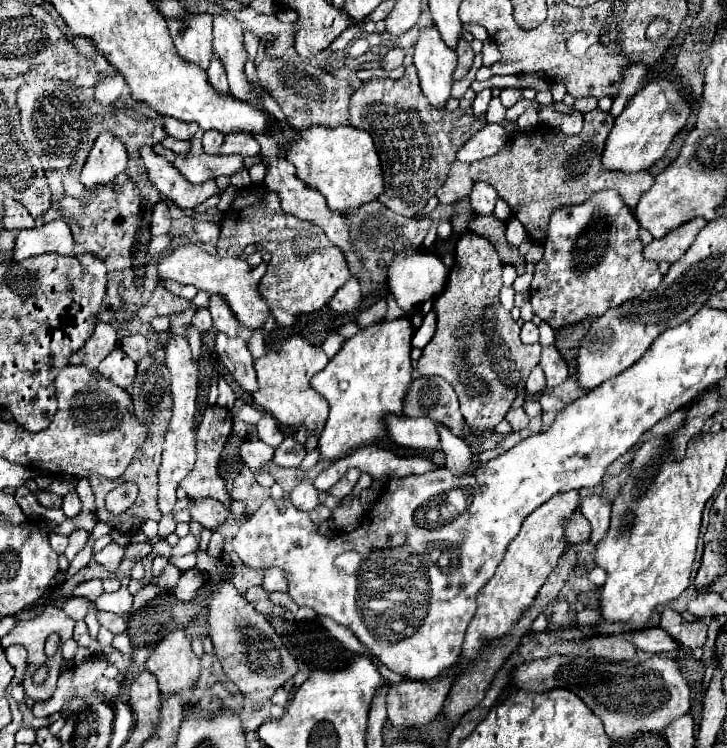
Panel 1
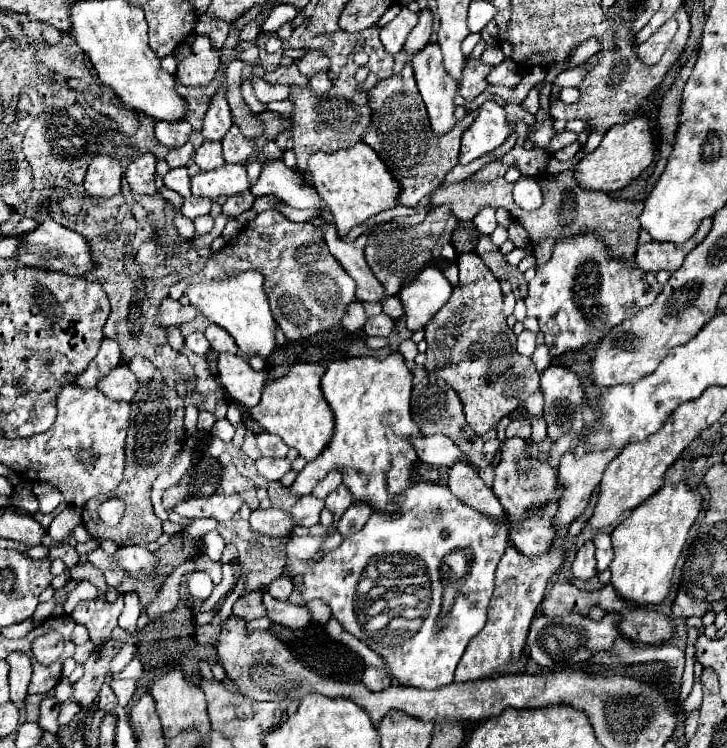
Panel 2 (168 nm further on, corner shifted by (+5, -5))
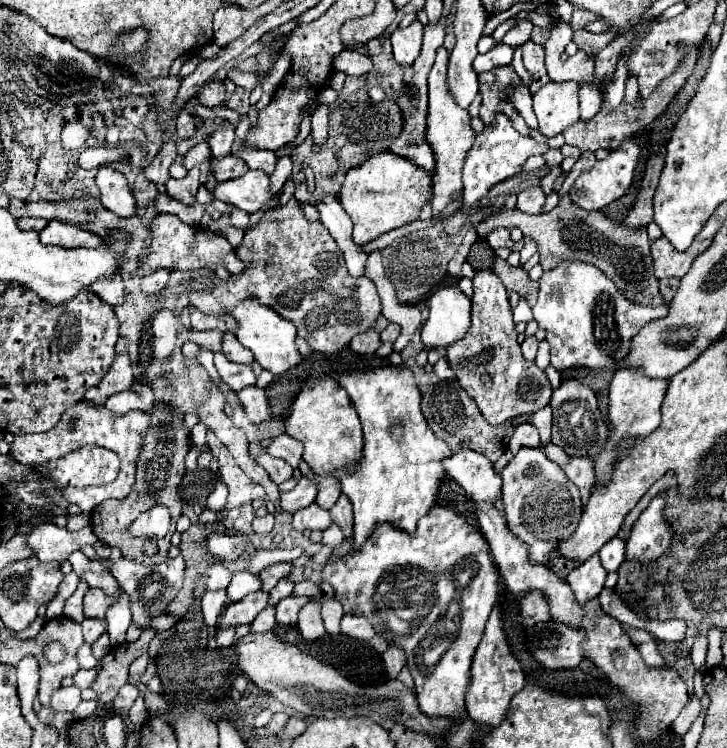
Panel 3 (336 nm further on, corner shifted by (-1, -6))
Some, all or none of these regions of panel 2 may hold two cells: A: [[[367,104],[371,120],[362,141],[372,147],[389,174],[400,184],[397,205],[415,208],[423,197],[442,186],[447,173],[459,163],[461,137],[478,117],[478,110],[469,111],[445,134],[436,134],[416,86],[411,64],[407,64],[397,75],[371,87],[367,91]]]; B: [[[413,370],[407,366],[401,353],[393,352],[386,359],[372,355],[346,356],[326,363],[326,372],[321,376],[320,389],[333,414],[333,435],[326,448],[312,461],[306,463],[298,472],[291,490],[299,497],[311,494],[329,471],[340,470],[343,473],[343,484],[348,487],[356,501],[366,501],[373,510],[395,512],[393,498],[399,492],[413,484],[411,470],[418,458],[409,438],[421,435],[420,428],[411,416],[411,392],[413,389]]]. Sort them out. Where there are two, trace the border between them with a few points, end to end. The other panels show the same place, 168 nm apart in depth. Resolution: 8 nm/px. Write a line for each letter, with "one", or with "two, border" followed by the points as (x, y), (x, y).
A: one
B: one

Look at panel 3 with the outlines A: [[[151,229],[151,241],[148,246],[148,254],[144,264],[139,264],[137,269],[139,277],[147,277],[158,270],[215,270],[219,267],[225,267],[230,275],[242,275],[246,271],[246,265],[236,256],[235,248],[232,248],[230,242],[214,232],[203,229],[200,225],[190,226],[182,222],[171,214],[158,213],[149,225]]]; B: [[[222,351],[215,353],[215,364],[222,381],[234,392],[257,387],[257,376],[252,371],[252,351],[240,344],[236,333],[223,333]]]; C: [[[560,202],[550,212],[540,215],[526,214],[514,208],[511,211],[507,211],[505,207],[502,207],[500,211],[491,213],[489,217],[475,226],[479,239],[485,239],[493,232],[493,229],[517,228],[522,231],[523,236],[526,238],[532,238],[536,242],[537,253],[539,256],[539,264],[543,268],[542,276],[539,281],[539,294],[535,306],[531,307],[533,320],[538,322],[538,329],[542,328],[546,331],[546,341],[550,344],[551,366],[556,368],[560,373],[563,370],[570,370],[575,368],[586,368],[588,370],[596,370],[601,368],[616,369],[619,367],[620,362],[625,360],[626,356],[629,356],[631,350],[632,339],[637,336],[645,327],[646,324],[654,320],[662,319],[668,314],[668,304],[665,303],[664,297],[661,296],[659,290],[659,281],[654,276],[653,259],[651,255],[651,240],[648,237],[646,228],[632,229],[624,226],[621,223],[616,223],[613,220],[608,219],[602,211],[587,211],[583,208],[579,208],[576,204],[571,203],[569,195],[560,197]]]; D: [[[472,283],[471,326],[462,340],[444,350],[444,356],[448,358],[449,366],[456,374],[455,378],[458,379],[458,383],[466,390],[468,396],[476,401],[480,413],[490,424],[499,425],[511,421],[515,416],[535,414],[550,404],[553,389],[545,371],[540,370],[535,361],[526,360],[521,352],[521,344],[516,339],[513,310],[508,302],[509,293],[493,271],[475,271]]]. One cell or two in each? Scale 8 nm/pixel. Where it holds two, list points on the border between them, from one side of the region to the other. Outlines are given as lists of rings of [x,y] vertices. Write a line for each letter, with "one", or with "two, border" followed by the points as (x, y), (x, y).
A: one
B: two, border (220, 353), (232, 361), (246, 363), (251, 367)
C: two, border (543, 272), (565, 260), (590, 263), (598, 267), (631, 302), (646, 306), (665, 304)
D: one

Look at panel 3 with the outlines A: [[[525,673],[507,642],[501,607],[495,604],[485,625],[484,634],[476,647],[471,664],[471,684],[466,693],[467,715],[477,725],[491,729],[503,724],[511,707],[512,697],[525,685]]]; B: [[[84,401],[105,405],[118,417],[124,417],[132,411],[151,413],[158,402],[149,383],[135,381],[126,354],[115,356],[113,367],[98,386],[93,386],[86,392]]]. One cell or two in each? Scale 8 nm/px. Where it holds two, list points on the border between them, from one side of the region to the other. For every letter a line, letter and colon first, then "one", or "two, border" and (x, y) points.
A: one
B: two, border (135, 381), (124, 391), (118, 391), (113, 394), (105, 404)

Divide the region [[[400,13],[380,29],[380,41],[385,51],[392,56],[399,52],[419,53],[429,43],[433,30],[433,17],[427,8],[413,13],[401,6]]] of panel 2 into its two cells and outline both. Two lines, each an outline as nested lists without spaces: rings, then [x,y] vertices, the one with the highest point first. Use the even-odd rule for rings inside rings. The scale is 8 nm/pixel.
[[[401,6],[400,13],[390,23],[380,29],[380,41],[385,51],[392,56],[402,52],[408,34],[416,27],[419,13],[413,13],[406,6]]]
[[[427,8],[420,10],[418,24],[406,38],[402,52],[419,53],[429,43],[430,34],[433,30],[433,17]]]

